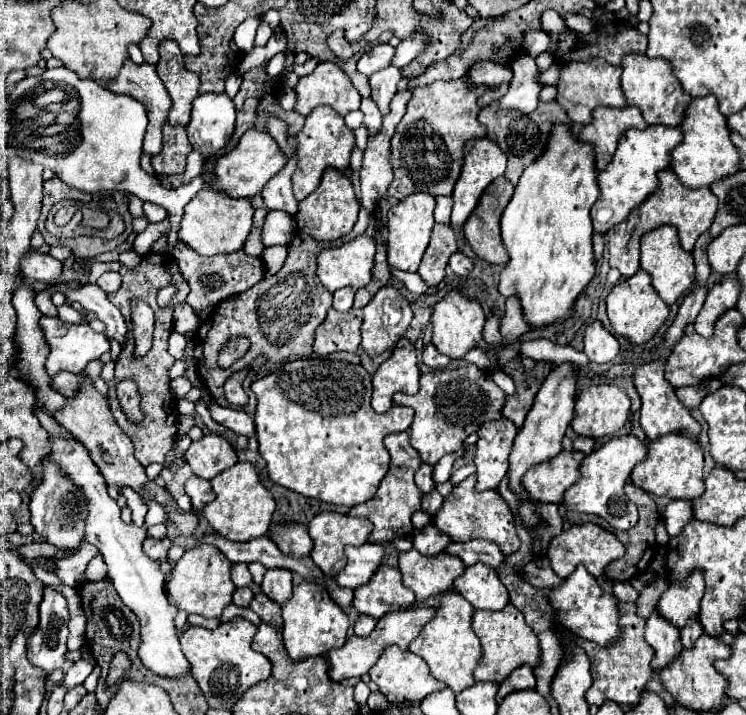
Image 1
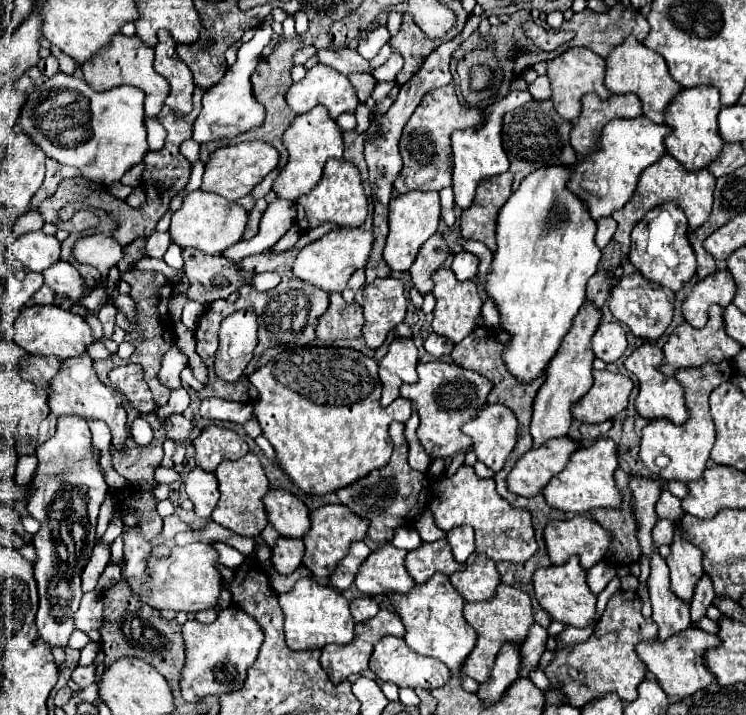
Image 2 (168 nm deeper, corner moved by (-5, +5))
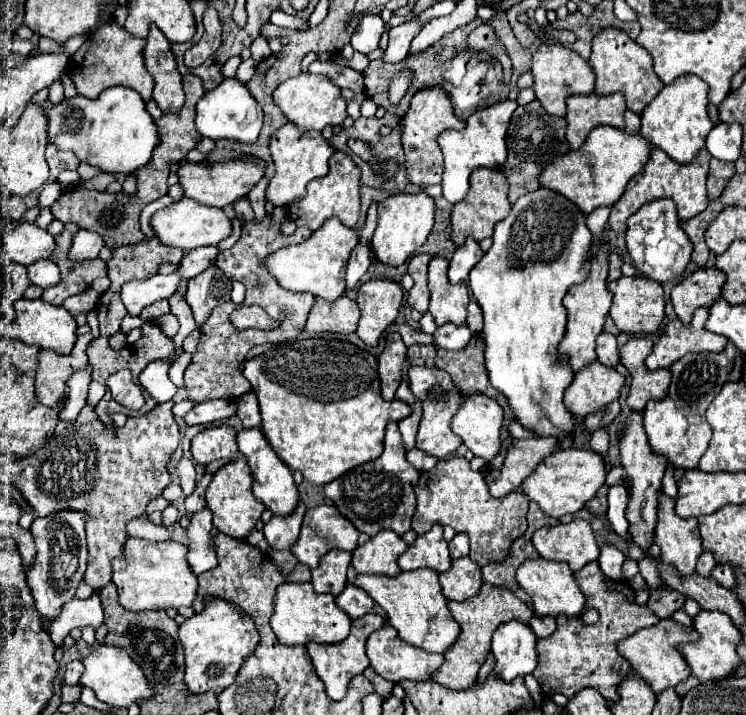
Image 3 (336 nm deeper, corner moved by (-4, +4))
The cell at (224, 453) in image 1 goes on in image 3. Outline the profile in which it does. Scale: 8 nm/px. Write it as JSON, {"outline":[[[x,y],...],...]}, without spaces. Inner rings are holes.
{"outline":[[[217,426],[199,432],[191,440],[193,460],[205,466],[217,458],[233,458],[233,460],[239,458],[239,448],[235,438],[237,432],[231,426]]]}

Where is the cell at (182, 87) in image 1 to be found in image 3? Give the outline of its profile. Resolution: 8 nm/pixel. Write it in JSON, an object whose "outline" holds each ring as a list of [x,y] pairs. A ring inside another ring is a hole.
{"outline":[[[151,26],[147,44],[143,48],[143,60],[147,72],[155,80],[153,100],[157,102],[157,106],[163,112],[179,112],[181,104],[185,102],[181,74],[177,72],[171,44],[157,26]]]}

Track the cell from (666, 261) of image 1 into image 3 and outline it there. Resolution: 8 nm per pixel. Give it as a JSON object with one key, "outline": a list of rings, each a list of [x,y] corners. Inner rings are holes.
{"outline":[[[659,198],[641,206],[629,220],[627,220],[627,250],[635,264],[635,268],[657,282],[667,282],[683,274],[691,260],[691,242],[685,238],[685,232],[679,226],[675,202],[669,198]]]}

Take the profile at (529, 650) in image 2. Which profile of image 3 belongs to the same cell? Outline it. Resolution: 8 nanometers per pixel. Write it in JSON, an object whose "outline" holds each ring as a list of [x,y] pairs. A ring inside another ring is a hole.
{"outline":[[[533,616],[531,618],[531,628],[537,634],[537,638],[547,638],[549,634],[553,634],[555,630],[555,618],[541,618],[541,616]]]}

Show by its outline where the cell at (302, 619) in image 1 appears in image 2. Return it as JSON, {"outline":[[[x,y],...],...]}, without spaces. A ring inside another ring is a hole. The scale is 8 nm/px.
{"outline":[[[312,577],[300,579],[292,591],[278,597],[280,607],[284,611],[284,637],[286,645],[292,651],[308,651],[330,645],[328,641],[336,641],[338,645],[350,643],[354,637],[354,619],[350,617],[350,603],[340,591],[334,591],[330,585],[316,583]]]}

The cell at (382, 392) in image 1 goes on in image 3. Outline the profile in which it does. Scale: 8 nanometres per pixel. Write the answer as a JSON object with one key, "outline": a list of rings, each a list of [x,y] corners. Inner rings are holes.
{"outline":[[[389,334],[385,338],[385,350],[379,354],[379,380],[381,380],[381,396],[385,400],[393,400],[395,398],[395,390],[401,382],[401,366],[407,354],[407,348],[401,340],[401,336]]]}

